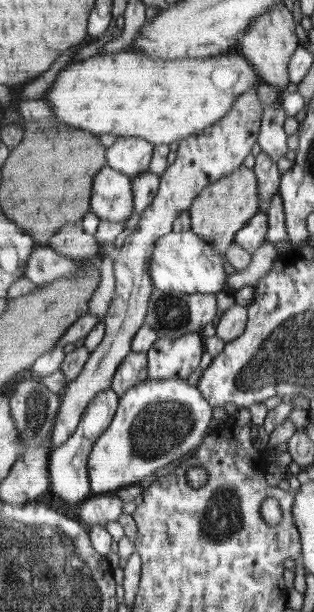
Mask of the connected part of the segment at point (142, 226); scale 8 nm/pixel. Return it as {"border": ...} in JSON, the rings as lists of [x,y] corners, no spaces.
{"border":[[[260,80],[250,91],[239,96],[233,110],[219,122],[180,141],[174,163],[168,165],[160,176],[159,189],[152,199],[152,204],[144,212],[139,213],[140,220],[138,220],[136,230],[126,236],[120,252],[113,254],[115,292],[106,317],[103,319],[105,335],[96,350],[87,357],[78,378],[70,382],[61,392],[61,405],[57,412],[52,435],[50,435],[49,447],[52,449],[62,446],[75,435],[88,403],[99,392],[111,388],[111,382],[119,364],[130,354],[132,339],[146,322],[150,298],[155,290],[149,272],[155,244],[164,235],[173,231],[175,221],[179,219],[183,211],[187,211],[191,207],[200,191],[212,186],[216,181],[230,176],[232,172],[238,171],[247,156],[251,154],[250,152],[256,144],[256,138],[259,138],[258,130],[262,126],[264,110],[260,102],[256,100],[258,84],[260,84]]]}

